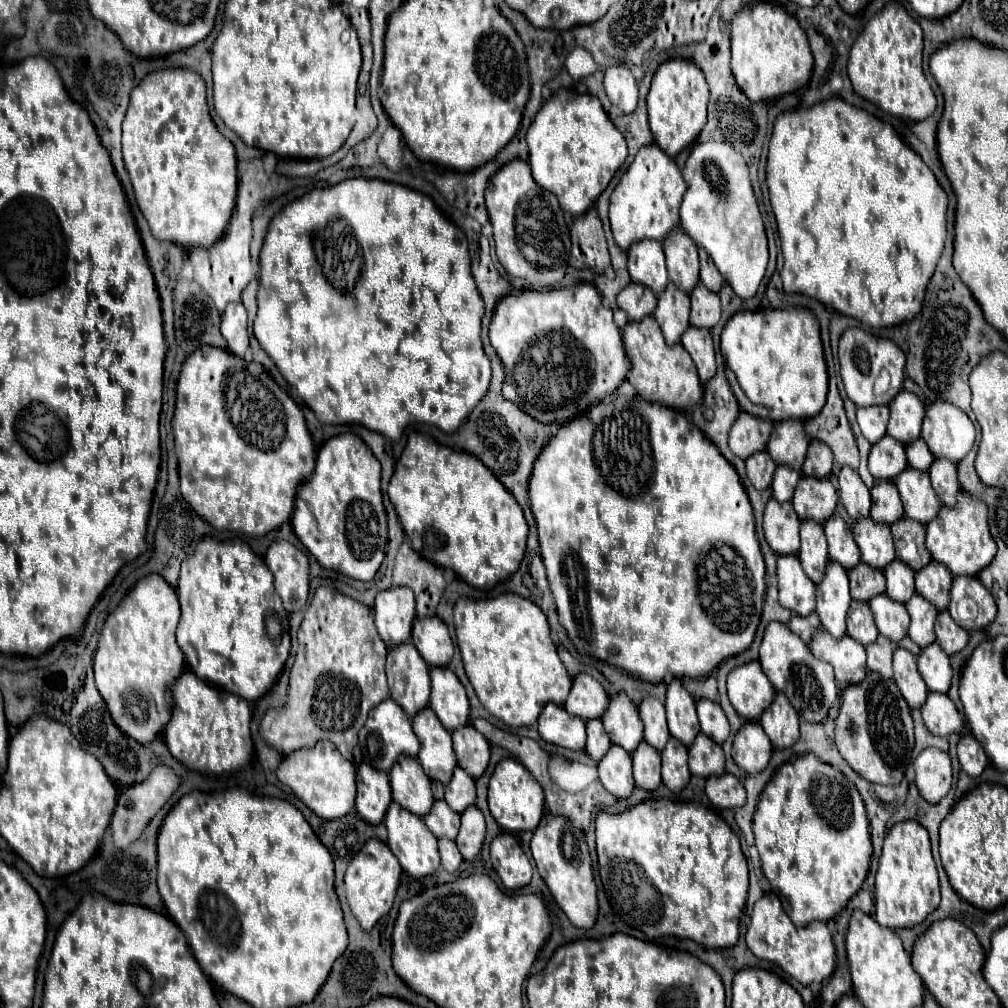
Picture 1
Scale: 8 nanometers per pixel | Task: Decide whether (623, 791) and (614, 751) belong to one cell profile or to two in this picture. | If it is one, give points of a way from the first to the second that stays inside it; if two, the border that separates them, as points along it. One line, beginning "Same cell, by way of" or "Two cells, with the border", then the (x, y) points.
Same cell, by way of (616, 777)

